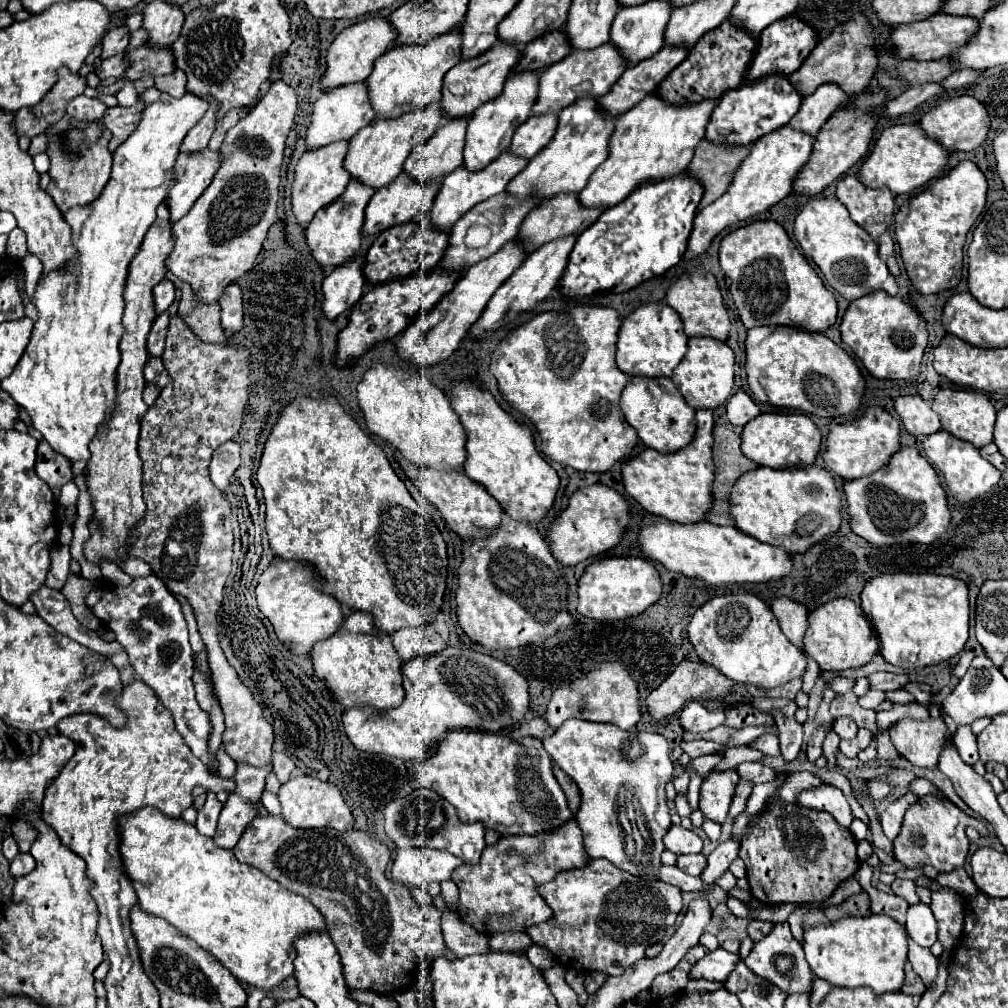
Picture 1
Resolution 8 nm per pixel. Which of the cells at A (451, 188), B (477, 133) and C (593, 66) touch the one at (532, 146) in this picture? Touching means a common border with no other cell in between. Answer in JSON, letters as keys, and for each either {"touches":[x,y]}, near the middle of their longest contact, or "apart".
{"A":{"touches":[518,154]},"B":{"touches":[516,130]},"C":{"touches":[544,113]}}

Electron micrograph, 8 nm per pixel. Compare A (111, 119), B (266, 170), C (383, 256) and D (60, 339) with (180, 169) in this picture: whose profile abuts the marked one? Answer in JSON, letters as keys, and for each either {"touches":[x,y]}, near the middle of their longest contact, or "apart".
{"A":"apart","B":{"touches":[203,191]},"C":"apart","D":{"touches":[171,179]}}

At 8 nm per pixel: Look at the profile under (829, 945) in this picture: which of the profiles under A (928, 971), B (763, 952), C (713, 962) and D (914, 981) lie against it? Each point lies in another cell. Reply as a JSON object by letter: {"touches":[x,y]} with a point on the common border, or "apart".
{"A":{"touches":[908,950]},"B":{"touches":[805,958]},"C":"apart","D":{"touches":[905,976]}}

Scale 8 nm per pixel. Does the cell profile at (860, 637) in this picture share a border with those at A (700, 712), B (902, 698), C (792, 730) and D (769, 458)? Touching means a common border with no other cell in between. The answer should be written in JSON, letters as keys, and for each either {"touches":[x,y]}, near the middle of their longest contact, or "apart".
{"A":"apart","B":"apart","C":"apart","D":"apart"}

